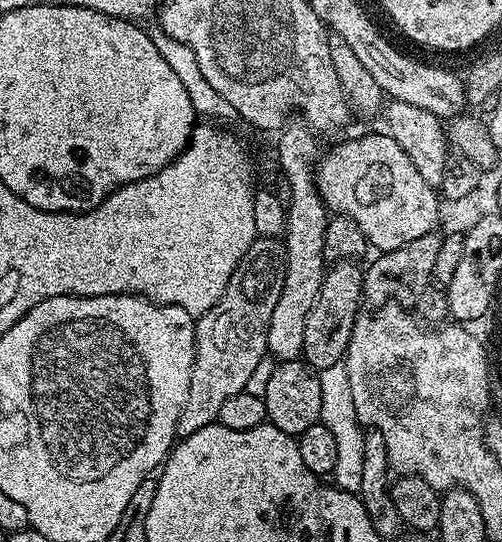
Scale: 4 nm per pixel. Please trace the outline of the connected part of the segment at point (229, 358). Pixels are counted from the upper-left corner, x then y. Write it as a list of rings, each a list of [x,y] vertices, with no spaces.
[[[258,237],[244,253],[242,260],[236,265],[232,277],[228,281],[228,289],[224,289],[224,297],[212,309],[197,316],[194,324],[194,364],[192,365],[192,385],[188,385],[188,401],[180,409],[180,421],[176,421],[178,435],[185,437],[196,433],[196,429],[204,429],[218,422],[220,405],[228,401],[228,397],[236,397],[236,393],[247,390],[251,386],[250,378],[258,371],[262,358],[267,358],[266,334],[268,321],[272,321],[272,309],[276,309],[276,301],[280,301],[280,289],[284,289],[286,276],[286,252],[283,244],[274,237]]]

